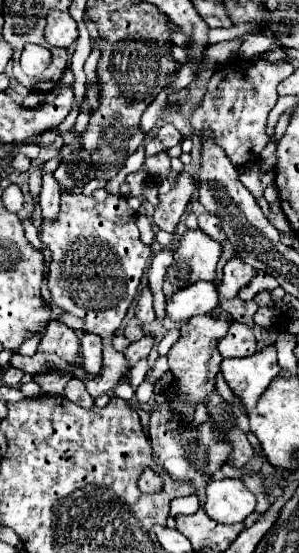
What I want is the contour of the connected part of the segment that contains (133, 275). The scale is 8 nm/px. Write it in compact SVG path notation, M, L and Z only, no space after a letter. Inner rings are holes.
M62 195L60 215L56 221L42 223L42 243L52 251L52 265L50 265L50 279L48 289L52 293L54 303L64 311L84 321L84 331L96 333L104 339L104 367L102 375L88 381L88 393L98 399L100 395L108 393L114 385L118 385L126 373L126 359L120 351L116 351L110 343L114 331L120 327L132 299L136 297L142 273L152 257L152 247L140 241L140 231L136 227L136 213L128 207L124 197L110 195L104 203L96 203L92 197L84 195Z

